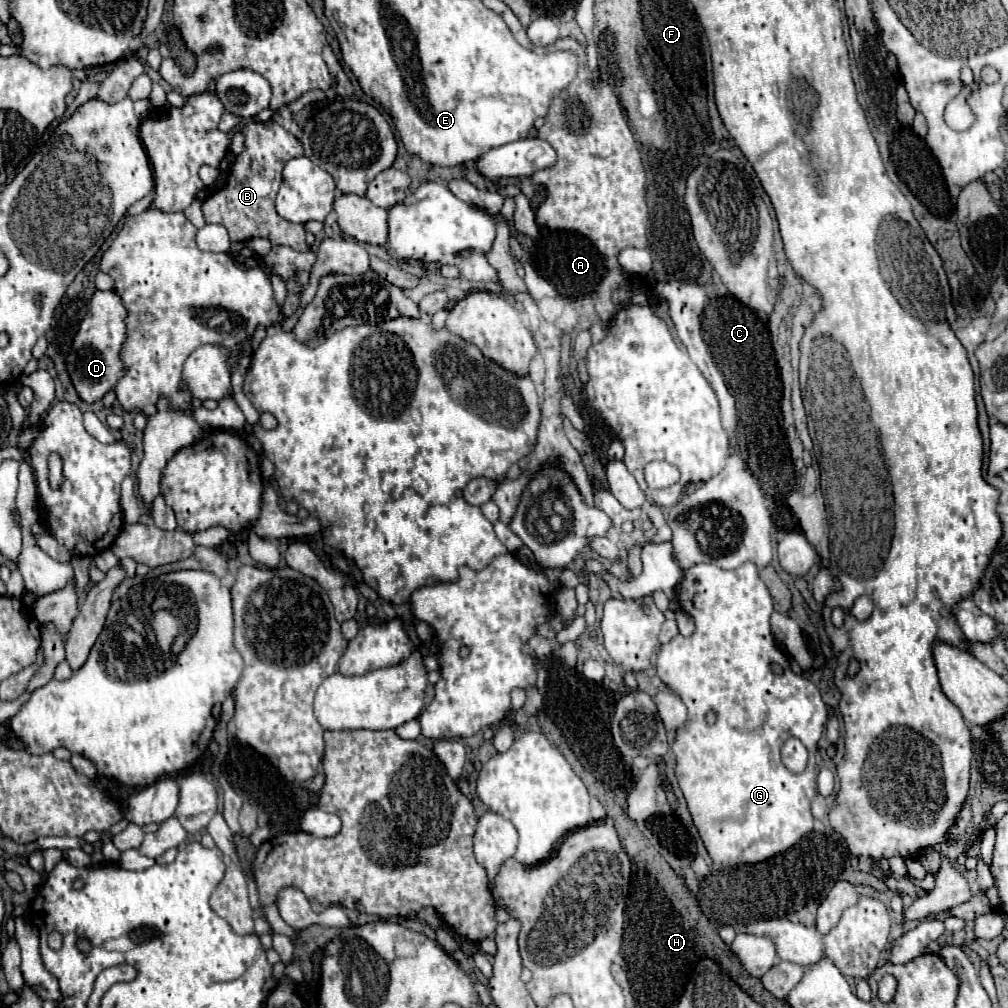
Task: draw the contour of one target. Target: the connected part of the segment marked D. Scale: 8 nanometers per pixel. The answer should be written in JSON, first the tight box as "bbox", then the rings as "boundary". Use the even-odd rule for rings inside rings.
{"bbox":[66,291,126,403],"boundary":[[[96,291],[90,301],[90,315],[92,317],[84,317],[74,337],[74,343],[72,343],[74,353],[68,355],[66,369],[70,373],[70,379],[80,399],[86,403],[96,403],[110,389],[114,389],[114,385],[124,373],[118,353],[120,353],[120,347],[124,343],[124,333],[126,333],[126,325],[124,325],[126,309],[114,291]]]}

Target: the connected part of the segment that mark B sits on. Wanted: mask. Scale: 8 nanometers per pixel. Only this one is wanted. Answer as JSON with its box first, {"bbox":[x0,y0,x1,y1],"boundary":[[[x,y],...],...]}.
{"bbox":[202,119,308,251],"boundary":[[[272,119],[266,123],[256,121],[246,123],[242,127],[242,135],[246,139],[244,141],[246,147],[244,153],[238,155],[232,163],[226,187],[210,195],[202,205],[206,223],[224,225],[232,241],[248,241],[254,237],[264,237],[272,245],[288,245],[296,251],[308,251],[304,227],[282,219],[274,209],[274,197],[282,183],[284,163],[288,159],[304,155],[302,143]]]}

